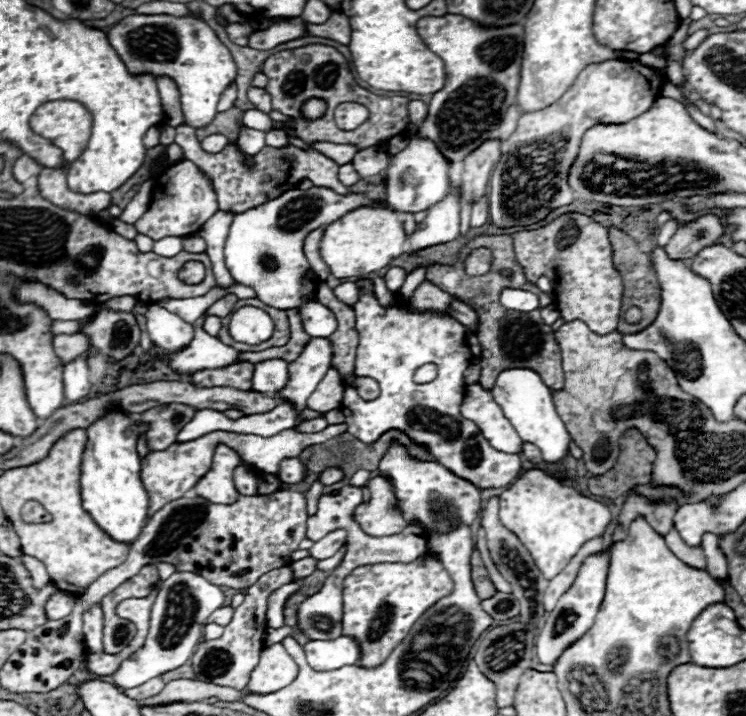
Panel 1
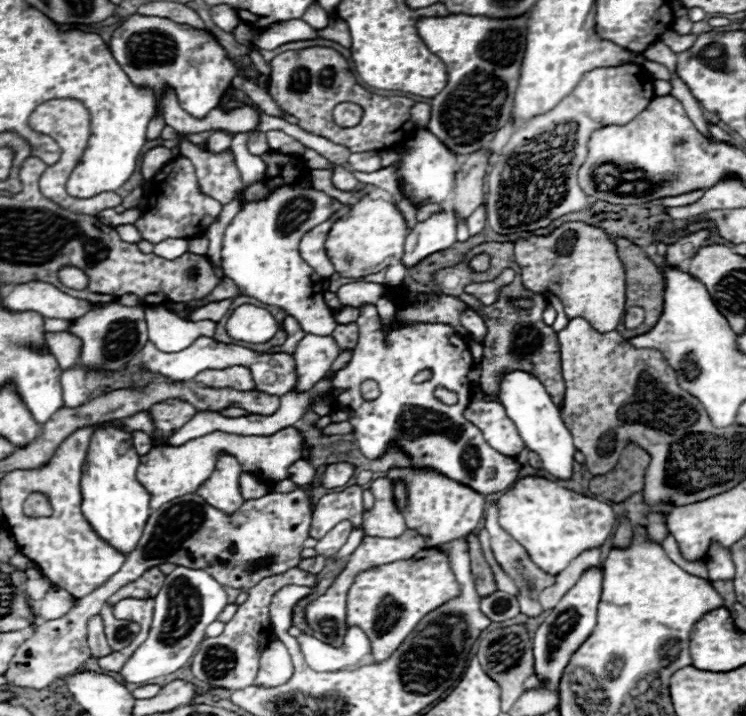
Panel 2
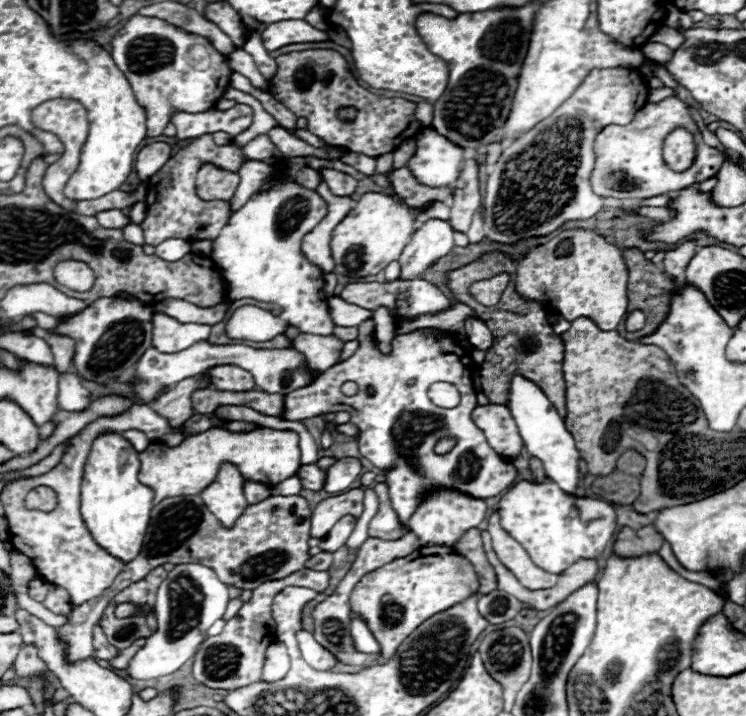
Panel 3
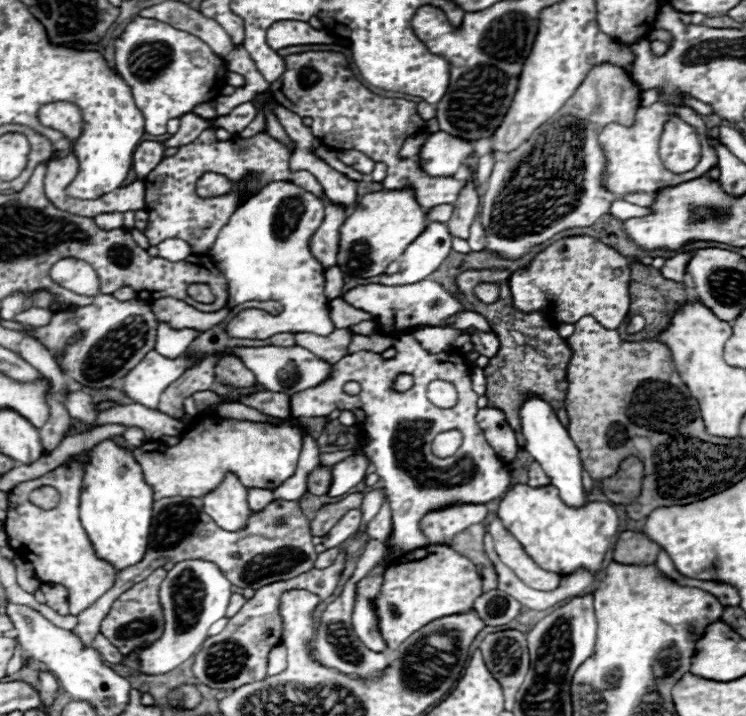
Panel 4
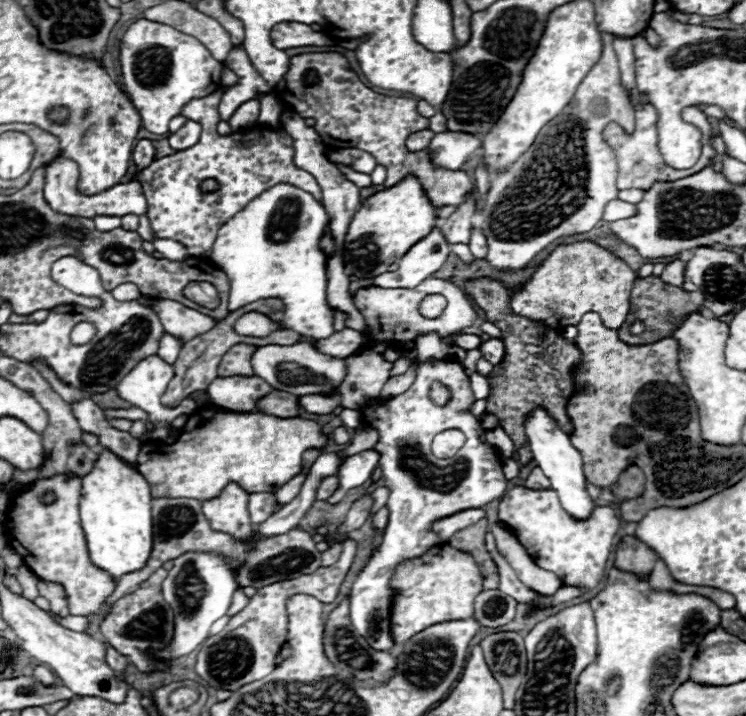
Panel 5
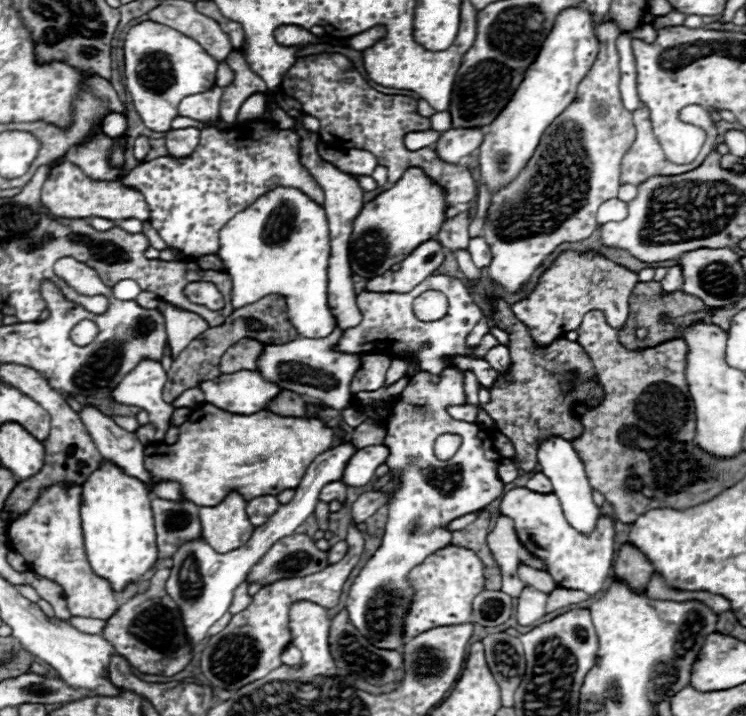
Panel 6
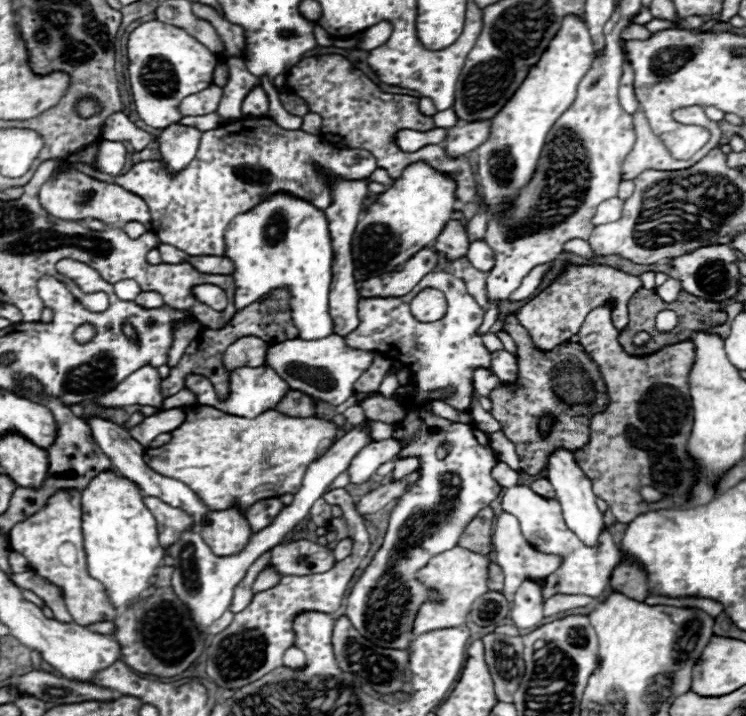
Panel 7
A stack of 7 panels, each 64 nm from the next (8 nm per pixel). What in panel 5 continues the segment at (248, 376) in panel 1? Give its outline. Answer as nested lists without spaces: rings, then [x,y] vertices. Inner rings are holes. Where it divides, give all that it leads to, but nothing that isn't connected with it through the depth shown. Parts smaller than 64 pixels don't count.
[[[236,344],[228,350],[218,366],[218,376],[234,376],[234,374],[254,374],[250,358],[256,352],[256,346],[250,344]]]

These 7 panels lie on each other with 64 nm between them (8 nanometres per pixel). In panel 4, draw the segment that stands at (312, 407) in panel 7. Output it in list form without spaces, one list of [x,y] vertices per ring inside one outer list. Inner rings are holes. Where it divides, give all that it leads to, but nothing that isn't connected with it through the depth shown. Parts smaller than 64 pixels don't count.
[[[258,392],[242,400],[246,406],[258,410],[260,414],[274,416],[274,418],[290,418],[290,398],[288,394],[272,394],[272,392]]]

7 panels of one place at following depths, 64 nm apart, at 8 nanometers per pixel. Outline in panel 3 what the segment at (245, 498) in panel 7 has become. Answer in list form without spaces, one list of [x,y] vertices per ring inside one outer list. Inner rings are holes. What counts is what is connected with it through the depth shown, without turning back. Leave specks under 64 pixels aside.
[[[216,428],[206,430],[204,434],[194,434],[192,438],[184,438],[184,442],[176,448],[152,442],[144,452],[138,454],[138,460],[138,478],[142,484],[154,490],[154,504],[158,504],[164,498],[200,494],[204,488],[208,488],[208,482],[216,480],[218,470],[224,462],[238,466],[244,480],[276,486],[278,482],[296,474],[296,468],[300,466],[300,448],[298,434],[292,430],[260,428],[252,430],[252,434],[232,434],[230,430]]]

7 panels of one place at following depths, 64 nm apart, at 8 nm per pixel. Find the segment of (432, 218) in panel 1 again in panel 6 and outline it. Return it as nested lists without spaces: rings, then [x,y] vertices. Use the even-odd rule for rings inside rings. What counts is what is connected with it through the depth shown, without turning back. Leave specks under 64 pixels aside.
[[[428,240],[418,246],[396,272],[382,274],[380,278],[370,278],[366,284],[368,292],[398,292],[404,294],[428,278],[444,260],[446,250],[436,242]]]

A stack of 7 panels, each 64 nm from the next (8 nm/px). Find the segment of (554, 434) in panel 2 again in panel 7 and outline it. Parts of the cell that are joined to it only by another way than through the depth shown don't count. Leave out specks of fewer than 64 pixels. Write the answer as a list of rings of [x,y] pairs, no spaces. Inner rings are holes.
[[[556,450],[550,458],[548,458],[548,468],[546,468],[548,480],[552,482],[554,490],[556,490],[556,500],[562,506],[562,514],[564,514],[564,522],[568,524],[568,528],[580,538],[580,542],[584,542],[586,546],[596,546],[600,534],[604,532],[606,524],[604,524],[604,516],[596,506],[596,494],[592,492],[592,482],[584,476],[584,472],[580,470],[580,466],[574,460],[574,454],[568,450]]]

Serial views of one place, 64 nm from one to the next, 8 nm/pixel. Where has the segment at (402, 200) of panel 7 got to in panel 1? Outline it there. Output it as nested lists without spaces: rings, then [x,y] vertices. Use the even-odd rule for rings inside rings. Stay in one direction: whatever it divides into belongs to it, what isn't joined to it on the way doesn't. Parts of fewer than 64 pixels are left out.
[[[384,204],[360,206],[332,222],[320,242],[320,254],[336,278],[360,278],[378,272],[406,252],[406,232],[398,214]]]

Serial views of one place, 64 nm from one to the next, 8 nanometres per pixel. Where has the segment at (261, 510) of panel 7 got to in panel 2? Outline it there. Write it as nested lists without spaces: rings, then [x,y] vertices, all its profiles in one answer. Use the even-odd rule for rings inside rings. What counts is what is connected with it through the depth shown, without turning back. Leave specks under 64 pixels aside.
[[[242,472],[240,474],[240,492],[244,496],[244,500],[252,500],[252,498],[262,498],[264,494],[268,494],[268,486],[264,482],[260,482],[256,476]]]

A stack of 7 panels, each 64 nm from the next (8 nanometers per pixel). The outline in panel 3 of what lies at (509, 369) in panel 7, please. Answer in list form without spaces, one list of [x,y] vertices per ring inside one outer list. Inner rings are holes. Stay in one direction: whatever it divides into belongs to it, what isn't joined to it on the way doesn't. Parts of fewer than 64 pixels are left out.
[[[468,320],[466,322],[466,338],[476,350],[482,350],[482,352],[488,352],[494,342],[492,332],[486,328],[486,324],[482,320]]]

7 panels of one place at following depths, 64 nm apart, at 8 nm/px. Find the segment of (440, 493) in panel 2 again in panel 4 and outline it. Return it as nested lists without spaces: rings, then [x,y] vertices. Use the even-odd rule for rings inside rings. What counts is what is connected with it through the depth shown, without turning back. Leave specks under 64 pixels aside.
[[[456,504],[448,510],[430,512],[420,522],[422,532],[430,540],[430,544],[450,544],[452,538],[466,530],[472,524],[478,524],[486,518],[486,506],[484,504]]]

